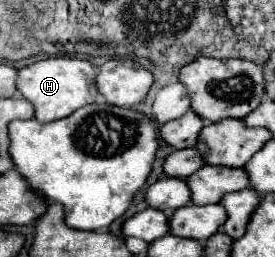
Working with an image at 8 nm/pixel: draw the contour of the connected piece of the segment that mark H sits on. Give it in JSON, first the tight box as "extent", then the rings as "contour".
{"extent":[17,57,99,123],"contour":[[[47,57],[43,61],[19,69],[17,89],[25,99],[29,99],[35,105],[35,119],[41,123],[49,123],[71,115],[79,107],[95,103],[99,99],[95,79],[97,79],[97,69],[87,59]]]}

